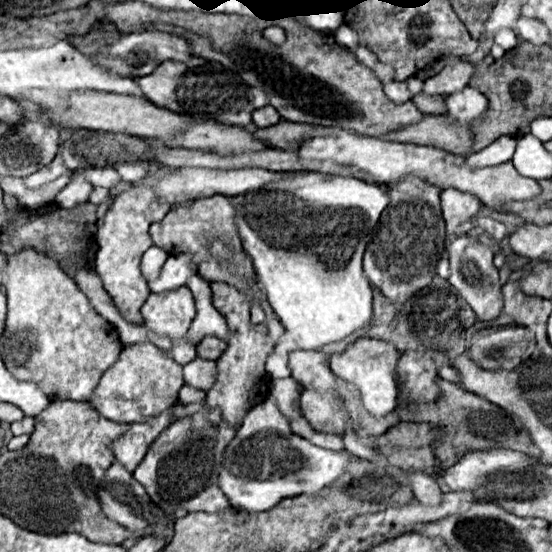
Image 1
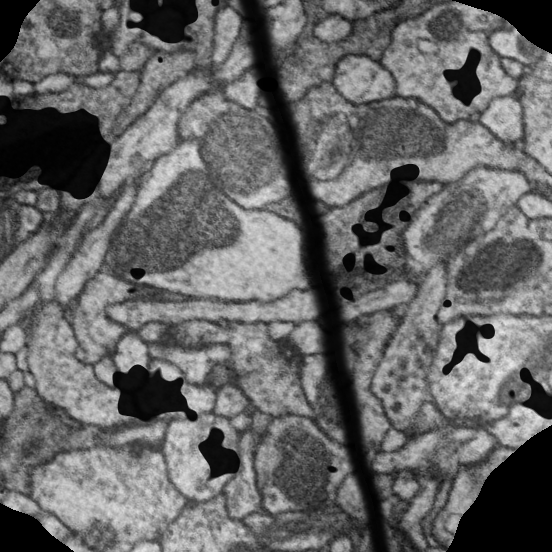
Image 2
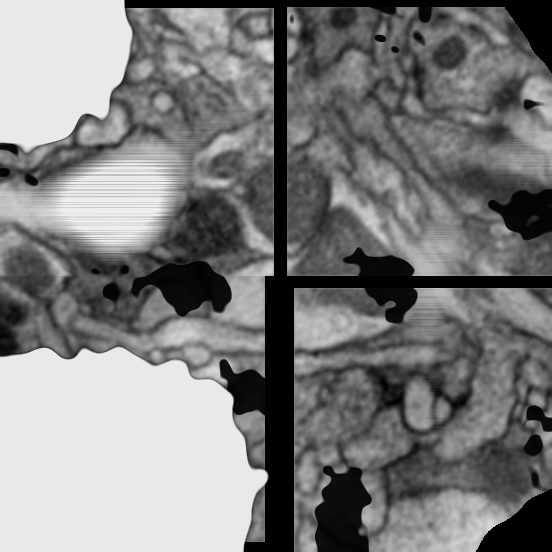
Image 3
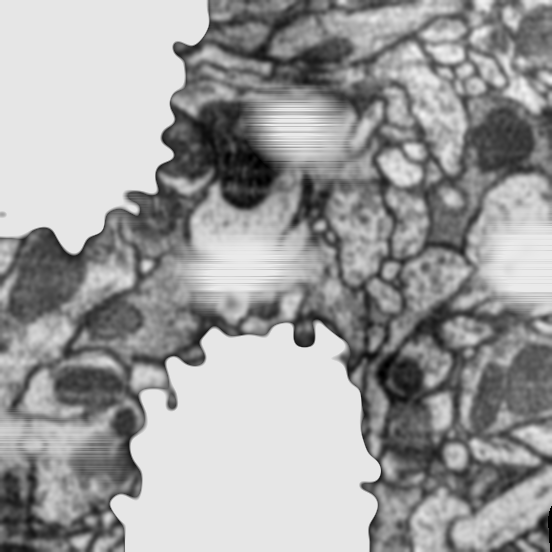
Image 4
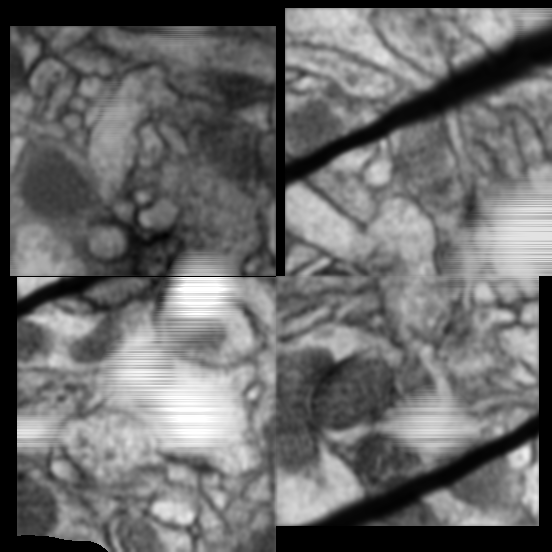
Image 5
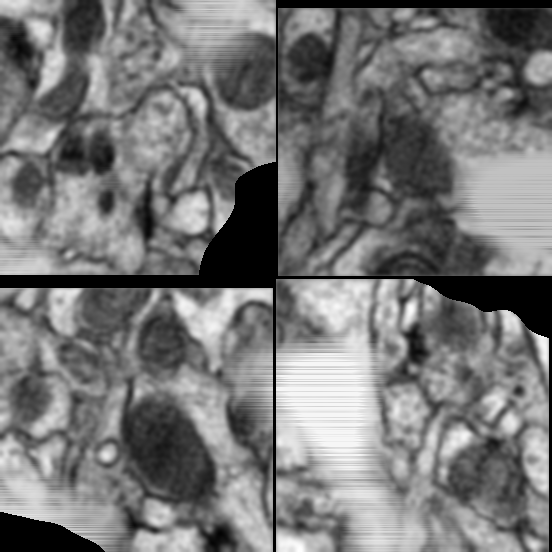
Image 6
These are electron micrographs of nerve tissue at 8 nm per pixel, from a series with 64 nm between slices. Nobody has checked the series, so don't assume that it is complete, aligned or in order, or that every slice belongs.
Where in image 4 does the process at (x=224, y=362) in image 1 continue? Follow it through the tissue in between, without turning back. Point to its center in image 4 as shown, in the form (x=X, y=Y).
(x=329, y=297)

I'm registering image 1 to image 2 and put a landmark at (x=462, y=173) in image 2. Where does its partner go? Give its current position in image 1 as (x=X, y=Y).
(x=547, y=461)

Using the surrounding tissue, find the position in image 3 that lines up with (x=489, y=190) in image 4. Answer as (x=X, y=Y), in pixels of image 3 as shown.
(x=455, y=491)

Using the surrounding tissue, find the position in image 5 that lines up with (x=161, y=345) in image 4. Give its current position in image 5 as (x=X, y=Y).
(x=117, y=294)

